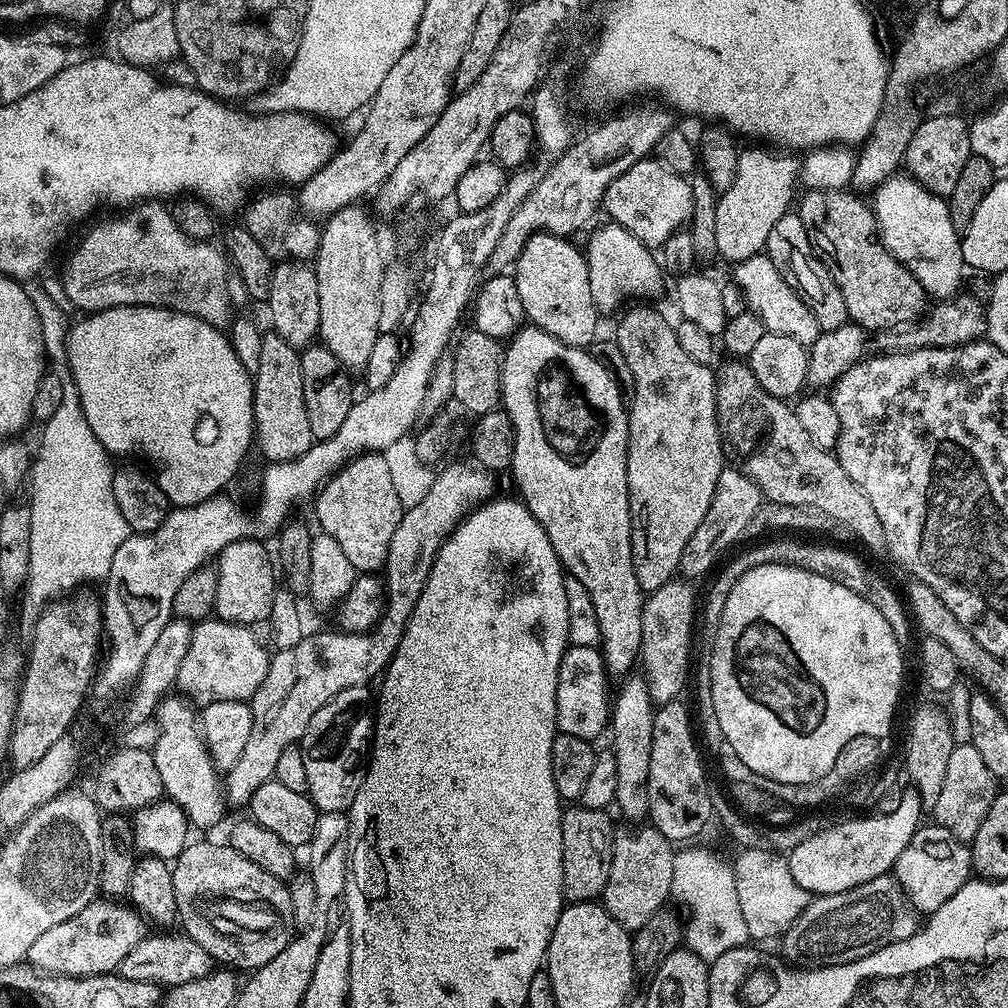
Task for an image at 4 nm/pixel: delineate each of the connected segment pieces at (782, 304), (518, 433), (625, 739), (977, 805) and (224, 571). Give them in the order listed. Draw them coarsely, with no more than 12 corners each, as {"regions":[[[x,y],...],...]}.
{"regions":[[[768,255],[739,261],[734,284],[767,331],[810,346],[821,330]],[[507,341],[510,475],[590,594],[640,655],[626,398],[591,351]],[[629,675],[610,708],[615,807],[648,814],[656,713],[647,679]],[[972,744],[955,745],[935,823],[970,842],[998,781]],[[253,538],[230,542],[214,567],[215,615],[262,625],[278,568]]]}

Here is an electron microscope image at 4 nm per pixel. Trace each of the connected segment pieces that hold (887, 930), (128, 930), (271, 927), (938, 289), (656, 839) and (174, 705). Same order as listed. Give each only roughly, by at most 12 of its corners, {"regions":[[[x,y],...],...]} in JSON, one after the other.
{"regions":[[[895,875],[809,899],[783,934],[800,970],[849,964],[922,920]],[[97,898],[30,946],[49,976],[112,974],[145,930]],[[227,843],[171,865],[183,935],[232,970],[294,939],[292,893]],[[911,175],[874,189],[878,240],[943,302],[962,288],[947,199]],[[651,826],[612,837],[604,909],[635,934],[672,896],[677,849]],[[164,696],[150,748],[167,799],[193,829],[224,816],[226,792],[197,709]]]}

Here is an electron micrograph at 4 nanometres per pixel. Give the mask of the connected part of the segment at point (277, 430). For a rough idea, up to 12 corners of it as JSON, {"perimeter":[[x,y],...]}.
{"perimeter":[[263,333],[254,373],[254,440],[293,460],[314,437],[300,352]]}

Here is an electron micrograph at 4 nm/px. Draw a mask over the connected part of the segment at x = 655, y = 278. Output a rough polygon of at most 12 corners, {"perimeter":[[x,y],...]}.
{"perimeter":[[608,222],[585,253],[602,314],[658,295],[659,259]]}

